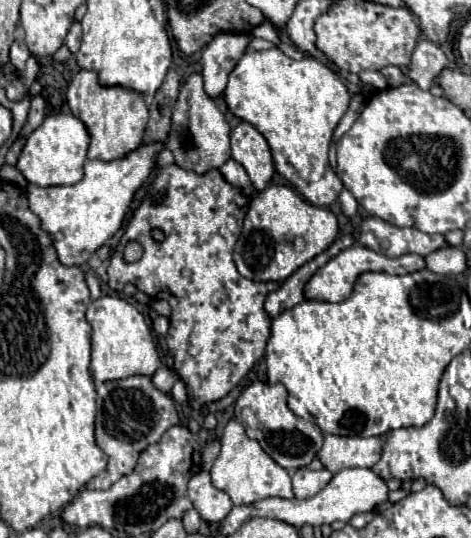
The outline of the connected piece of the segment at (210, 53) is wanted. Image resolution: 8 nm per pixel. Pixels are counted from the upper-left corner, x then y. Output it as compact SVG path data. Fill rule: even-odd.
M217 33L211 39L211 43L205 47L201 55L201 63L203 63L205 91L211 97L223 93L227 85L227 77L237 65L237 61L249 49L251 37L253 37L251 33Z

